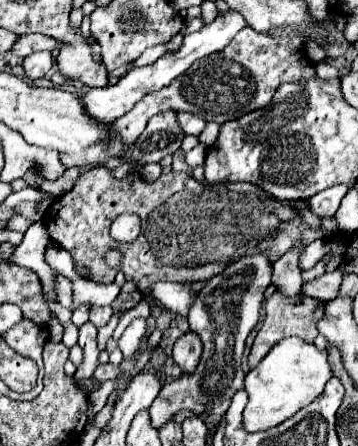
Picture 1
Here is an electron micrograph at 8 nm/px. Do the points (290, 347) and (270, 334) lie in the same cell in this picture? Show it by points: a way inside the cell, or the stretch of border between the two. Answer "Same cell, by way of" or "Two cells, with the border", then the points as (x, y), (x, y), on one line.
Two cells, with the border (250, 369), (256, 368), (259, 362), (269, 353), (269, 350), (276, 346), (277, 342), (285, 338), (299, 337), (313, 343)

